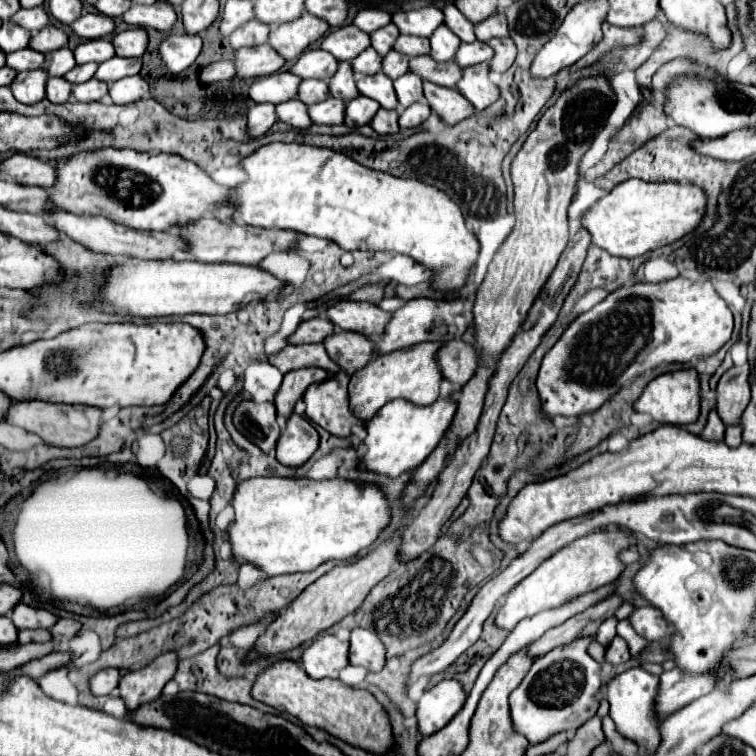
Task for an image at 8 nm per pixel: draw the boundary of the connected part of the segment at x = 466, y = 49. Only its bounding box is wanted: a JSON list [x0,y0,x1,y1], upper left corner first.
[455,42,493,68]

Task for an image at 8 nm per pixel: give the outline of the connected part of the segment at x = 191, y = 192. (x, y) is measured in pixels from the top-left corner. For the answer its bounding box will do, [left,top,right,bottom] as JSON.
[49,148,233,232]

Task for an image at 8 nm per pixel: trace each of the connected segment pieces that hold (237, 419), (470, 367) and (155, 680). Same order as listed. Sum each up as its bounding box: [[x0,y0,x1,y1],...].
[[233,400,279,452],[437,340,477,388],[119,654,177,710]]

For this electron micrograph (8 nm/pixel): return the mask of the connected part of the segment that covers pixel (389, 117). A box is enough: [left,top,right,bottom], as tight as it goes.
[369,108,399,136]

